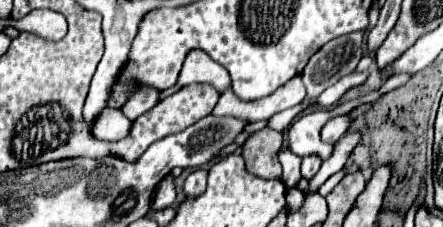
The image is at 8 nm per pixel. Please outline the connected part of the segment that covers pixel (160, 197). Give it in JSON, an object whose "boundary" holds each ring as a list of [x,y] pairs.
{"boundary":[[[165,176],[163,182],[157,186],[155,194],[153,194],[153,200],[151,200],[151,208],[153,210],[161,210],[161,208],[167,208],[169,204],[173,204],[175,200],[175,186],[173,186],[173,176]]]}

